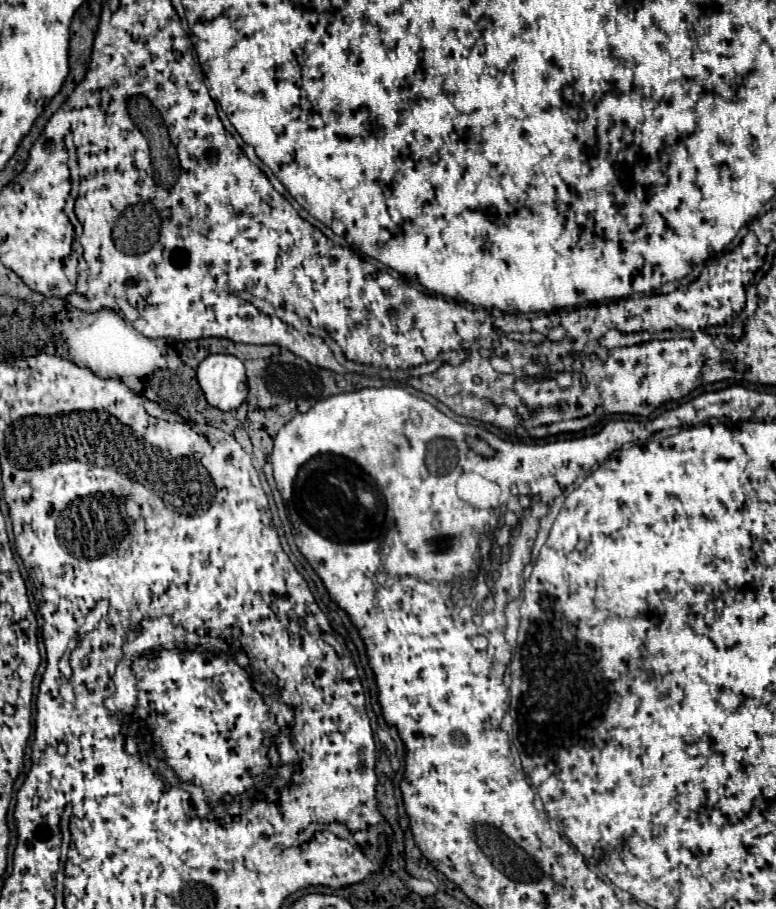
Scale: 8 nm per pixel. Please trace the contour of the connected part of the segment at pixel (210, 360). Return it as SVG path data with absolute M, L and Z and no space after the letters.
M208 355L198 367L206 401L222 411L238 409L248 393L244 363L234 355Z

